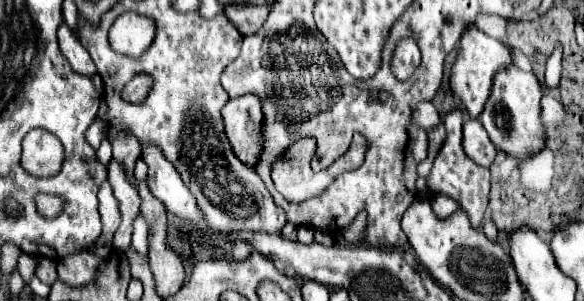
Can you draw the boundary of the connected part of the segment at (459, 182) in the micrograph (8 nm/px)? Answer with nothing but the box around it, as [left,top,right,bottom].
[426,108,490,228]

